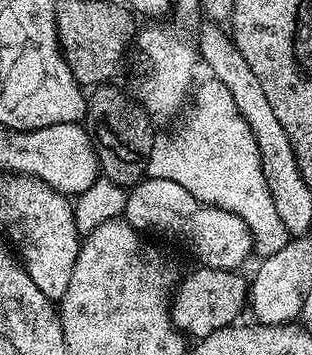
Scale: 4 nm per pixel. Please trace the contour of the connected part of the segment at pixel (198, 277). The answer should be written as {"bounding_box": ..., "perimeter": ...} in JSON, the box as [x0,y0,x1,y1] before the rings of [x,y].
{"bounding_box":[171,266,249,338],"perimeter":[[[195,266],[187,277],[178,281],[171,302],[171,321],[180,332],[191,338],[213,334],[213,330],[230,328],[249,304],[249,280],[230,268]]]}

